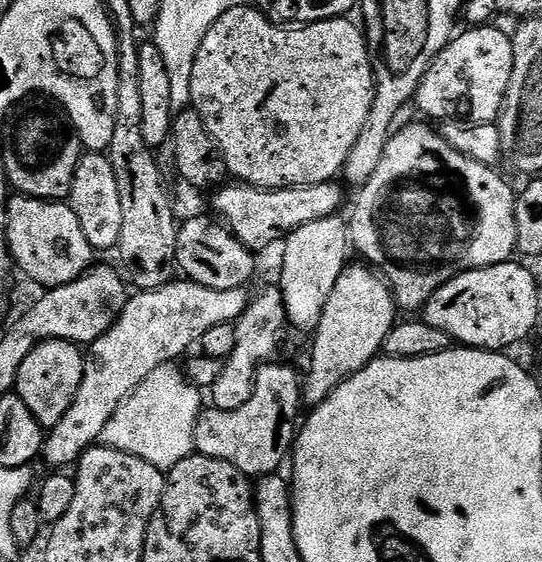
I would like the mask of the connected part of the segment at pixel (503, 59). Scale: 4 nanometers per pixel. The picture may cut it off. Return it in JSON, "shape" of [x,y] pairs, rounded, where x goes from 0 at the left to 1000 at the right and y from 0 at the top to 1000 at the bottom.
{"shape":[[[871,46],[836,62],[834,73],[801,103],[793,125],[779,139],[764,173],[764,192],[801,217],[858,214],[862,221],[904,221],[923,212],[930,176],[937,171],[941,139],[948,132],[948,82],[943,62],[915,46]]]}

